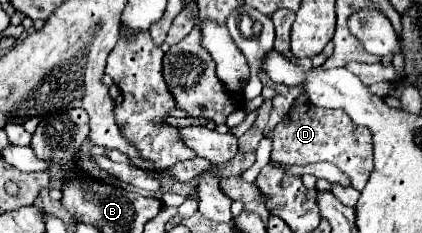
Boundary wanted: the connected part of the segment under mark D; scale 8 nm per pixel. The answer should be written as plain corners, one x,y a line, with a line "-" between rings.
311,102
297,104
287,116
267,134
271,138
271,160
285,166
307,166
316,162
331,162
351,178
353,188
363,190
373,170
373,136
365,126
351,122
343,110
317,108

